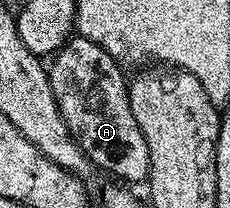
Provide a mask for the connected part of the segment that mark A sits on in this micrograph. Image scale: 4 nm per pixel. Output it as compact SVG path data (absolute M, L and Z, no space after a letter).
M76 34L68 43L51 57L48 68L48 82L52 94L58 104L58 110L70 130L70 134L78 142L78 146L88 155L89 161L116 176L121 176L129 185L147 181L150 170L150 154L146 150L146 138L142 138L142 130L138 130L138 122L134 122L134 110L130 110L128 97L129 81L124 80L125 69L121 61L115 60L109 52L102 50L85 36Z

